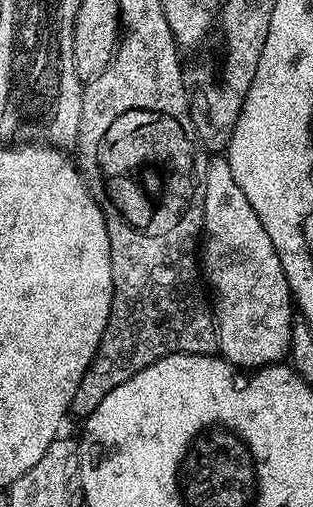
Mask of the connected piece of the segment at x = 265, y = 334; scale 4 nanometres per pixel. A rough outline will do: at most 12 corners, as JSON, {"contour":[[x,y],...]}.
{"contour":[[206,164],[200,270],[221,357],[281,363],[296,317],[260,216]]}

